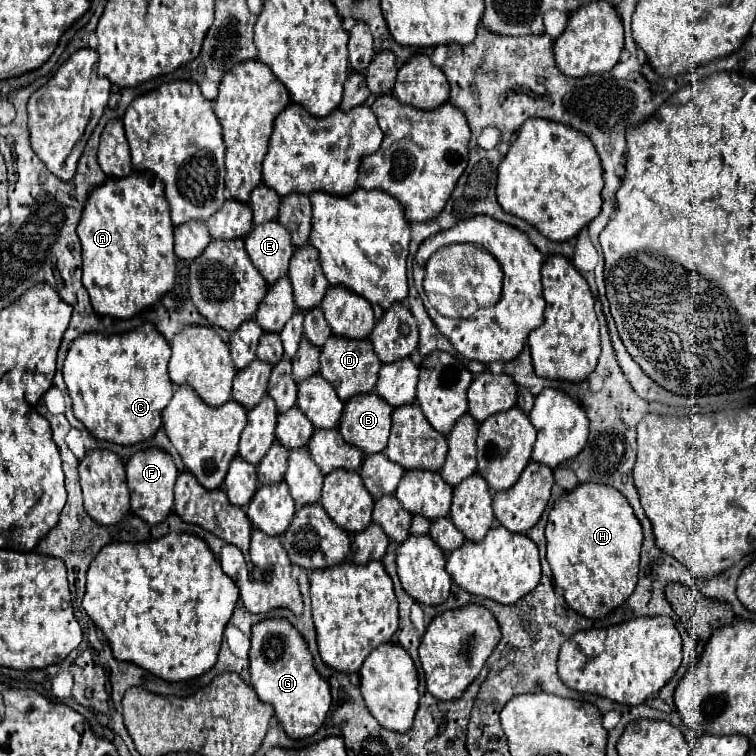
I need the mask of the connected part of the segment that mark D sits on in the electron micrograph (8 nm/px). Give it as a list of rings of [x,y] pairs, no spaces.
[[[332,335],[320,351],[320,375],[336,389],[342,401],[348,401],[360,393],[374,391],[380,367],[382,363],[378,363],[378,357],[374,355],[368,339],[342,339]]]

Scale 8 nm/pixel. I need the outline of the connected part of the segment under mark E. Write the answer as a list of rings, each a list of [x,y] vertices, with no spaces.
[[[278,221],[256,225],[244,241],[250,261],[270,285],[288,273],[294,247],[290,233]]]

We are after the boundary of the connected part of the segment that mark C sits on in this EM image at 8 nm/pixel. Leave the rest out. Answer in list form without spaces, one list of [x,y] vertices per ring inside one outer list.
[[[144,323],[126,335],[104,337],[100,333],[84,333],[72,341],[66,361],[64,361],[64,381],[72,399],[72,409],[76,419],[84,423],[92,437],[110,441],[116,445],[134,445],[156,435],[162,425],[162,411],[170,403],[174,391],[168,379],[168,359],[170,347],[152,323]]]

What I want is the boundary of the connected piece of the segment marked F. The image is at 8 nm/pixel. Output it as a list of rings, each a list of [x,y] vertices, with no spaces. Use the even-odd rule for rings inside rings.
[[[162,449],[138,451],[136,455],[132,455],[128,459],[126,475],[128,475],[132,513],[150,525],[162,523],[172,513],[172,505],[174,505],[174,483],[178,477],[178,469],[176,469],[172,457]]]

